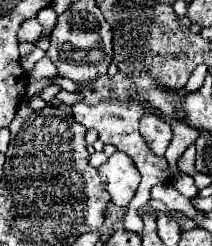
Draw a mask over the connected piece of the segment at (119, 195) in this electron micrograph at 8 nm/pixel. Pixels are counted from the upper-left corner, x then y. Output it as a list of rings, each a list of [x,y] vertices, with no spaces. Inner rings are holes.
[[[116,151],[104,165],[98,167],[98,173],[102,177],[102,183],[106,185],[106,191],[112,197],[112,203],[118,207],[126,207],[132,201],[140,183],[140,173],[136,171],[132,159]]]

